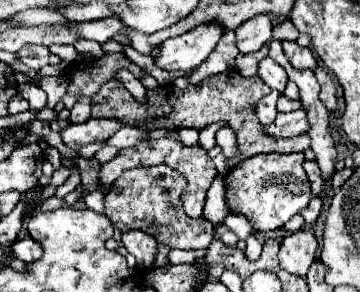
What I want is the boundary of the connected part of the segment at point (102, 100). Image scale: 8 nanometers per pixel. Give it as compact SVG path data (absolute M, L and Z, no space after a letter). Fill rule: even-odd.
M228 69L224 73L206 77L198 87L190 85L188 89L176 89L174 85L164 85L164 87L158 87L156 91L146 91L146 105L144 105L126 91L126 87L118 77L114 77L108 83L104 83L96 95L92 95L92 117L122 119L124 125L130 125L148 133L156 129L172 131L182 127L194 127L200 131L204 125L224 121L236 131L238 145L242 151L240 159L246 159L264 151L278 151L278 153L306 151L310 147L310 137L306 133L290 139L272 139L272 137L266 137L266 133L262 131L262 123L258 121L254 109L258 99L262 99L270 91L272 89L258 75L244 77L236 69Z

